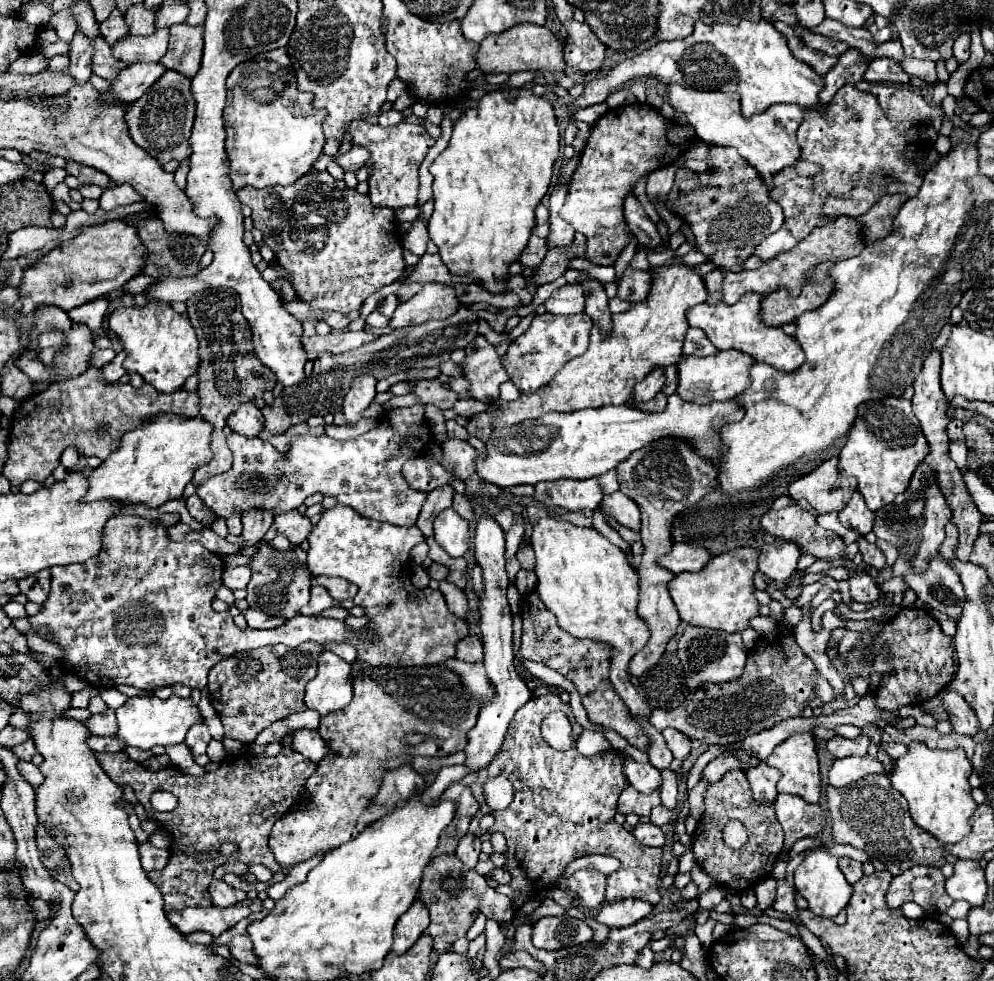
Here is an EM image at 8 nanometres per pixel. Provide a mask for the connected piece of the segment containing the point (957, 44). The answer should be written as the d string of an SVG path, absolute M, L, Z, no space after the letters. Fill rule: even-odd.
M960 33L956 37L953 44L953 55L954 57L963 63L970 57L970 35L968 33Z

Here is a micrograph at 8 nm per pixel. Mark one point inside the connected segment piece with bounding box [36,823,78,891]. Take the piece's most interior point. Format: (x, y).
(52, 855)

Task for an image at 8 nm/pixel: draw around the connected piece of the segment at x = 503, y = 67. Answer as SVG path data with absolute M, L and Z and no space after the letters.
M520 23L504 33L488 35L476 53L476 67L488 73L516 73L528 69L548 69L548 71L562 71L566 65L562 61L562 43L554 39L554 35L546 27L538 27L532 23Z

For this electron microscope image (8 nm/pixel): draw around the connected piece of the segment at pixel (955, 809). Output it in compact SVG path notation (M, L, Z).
M912 741L908 745L908 753L896 761L896 767L890 775L892 787L906 797L910 807L910 817L918 827L938 837L942 843L960 841L970 833L968 819L976 809L976 801L970 795L968 777L972 773L972 765L964 753L964 749L930 749L920 741Z

